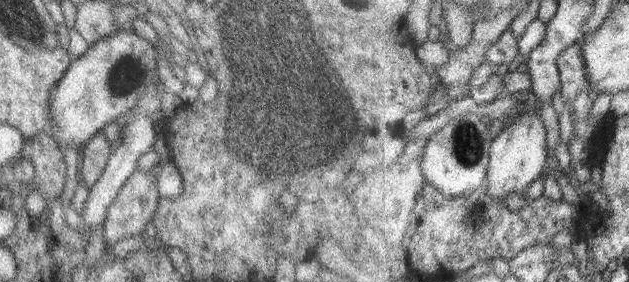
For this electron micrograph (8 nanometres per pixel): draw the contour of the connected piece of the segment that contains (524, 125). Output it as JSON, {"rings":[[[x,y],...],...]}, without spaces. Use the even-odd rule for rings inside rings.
{"rings":[[[542,112],[523,113],[503,130],[494,130],[488,167],[487,193],[495,201],[503,201],[507,195],[524,195],[528,187],[544,176],[547,163],[548,133],[542,122]]]}

